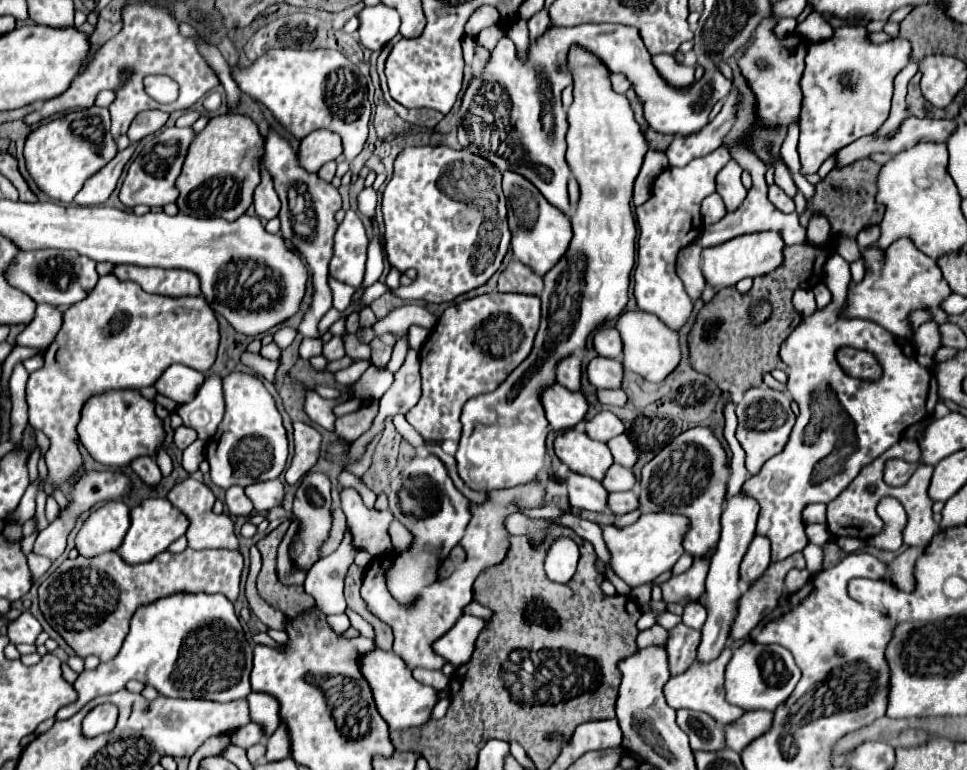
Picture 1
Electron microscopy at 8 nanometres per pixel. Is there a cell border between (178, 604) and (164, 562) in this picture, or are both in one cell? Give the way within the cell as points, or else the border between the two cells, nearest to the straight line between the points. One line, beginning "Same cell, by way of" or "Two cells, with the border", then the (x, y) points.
Two cells, with the border (130, 630), (131, 619), (141, 607), (152, 605), (159, 599), (167, 598), (168, 596), (176, 594), (221, 594), (233, 603)

